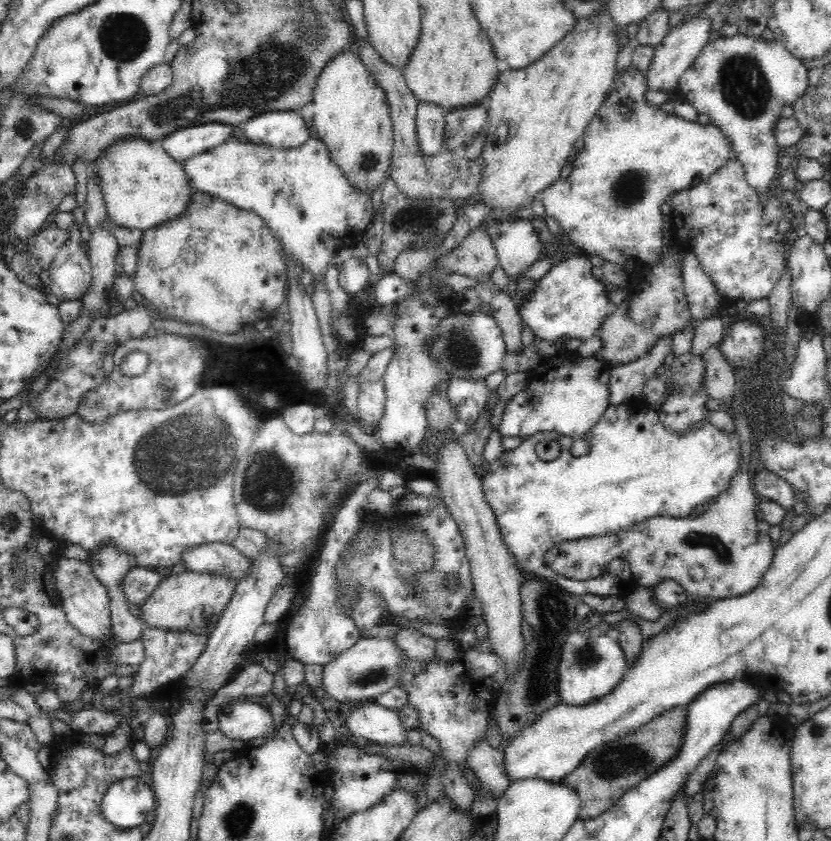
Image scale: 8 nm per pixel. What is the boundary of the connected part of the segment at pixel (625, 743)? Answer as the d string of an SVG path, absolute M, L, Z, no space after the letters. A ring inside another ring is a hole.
M676 706L662 715L644 723L636 731L597 746L581 760L580 766L567 774L561 783L575 791L579 797L578 818L596 818L605 813L616 801L636 788L652 773L672 761L684 744L684 734L689 726L689 708Z

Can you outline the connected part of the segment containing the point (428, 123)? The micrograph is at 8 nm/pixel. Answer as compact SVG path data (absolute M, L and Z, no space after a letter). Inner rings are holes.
M418 104L415 125L422 153L441 154L444 149L442 136L446 128L444 109L434 104Z

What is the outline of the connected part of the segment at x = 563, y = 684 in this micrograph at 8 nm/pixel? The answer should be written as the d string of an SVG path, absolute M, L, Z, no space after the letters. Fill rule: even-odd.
M583 631L570 634L564 642L558 666L558 693L561 704L581 707L600 700L621 684L627 663L619 641L610 635L587 636Z

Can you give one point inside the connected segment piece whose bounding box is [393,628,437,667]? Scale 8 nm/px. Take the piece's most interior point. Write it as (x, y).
(421, 648)

